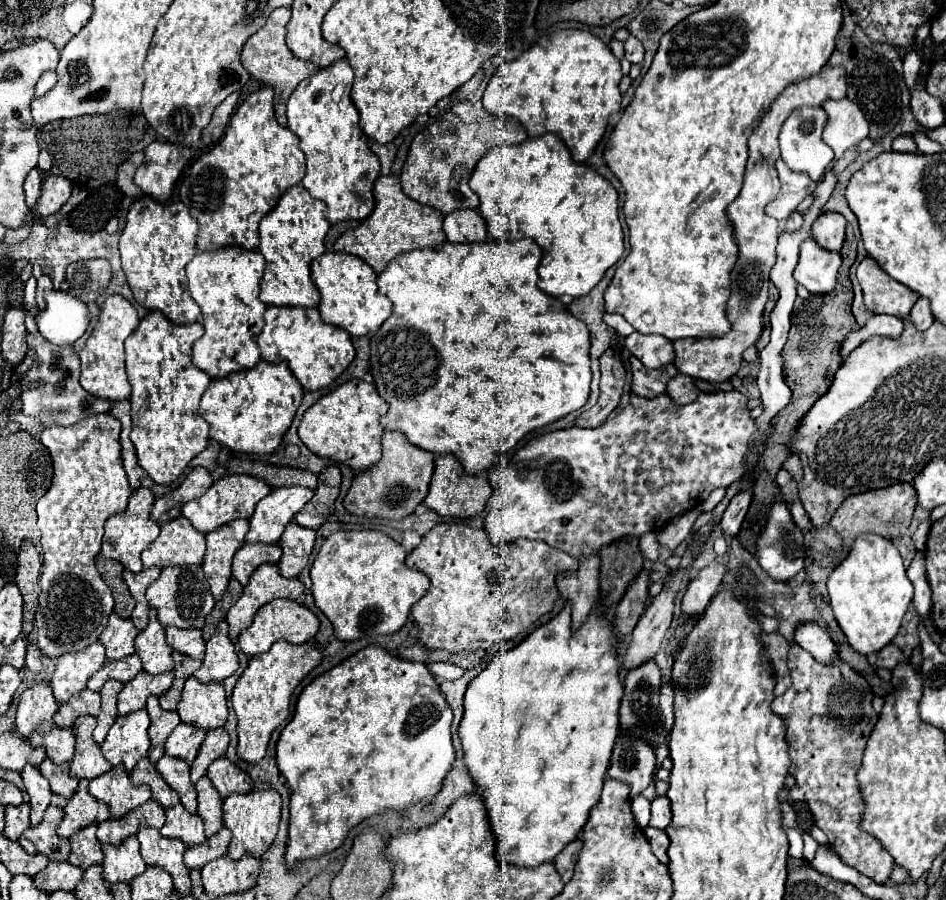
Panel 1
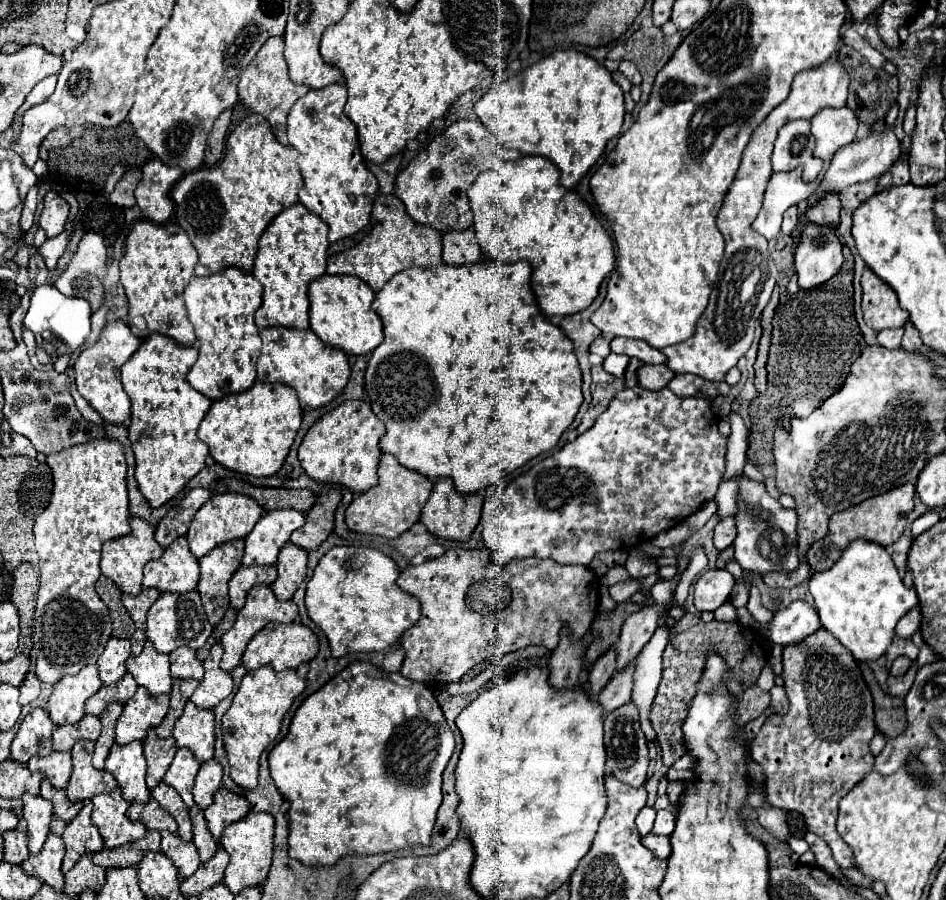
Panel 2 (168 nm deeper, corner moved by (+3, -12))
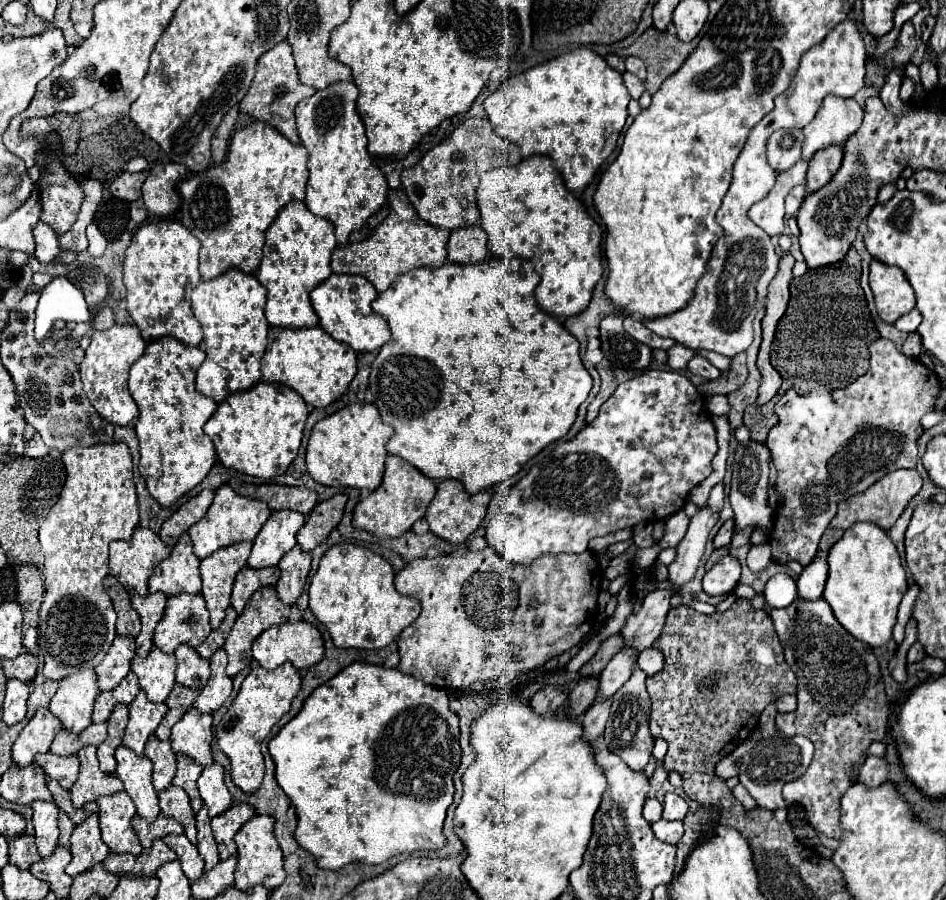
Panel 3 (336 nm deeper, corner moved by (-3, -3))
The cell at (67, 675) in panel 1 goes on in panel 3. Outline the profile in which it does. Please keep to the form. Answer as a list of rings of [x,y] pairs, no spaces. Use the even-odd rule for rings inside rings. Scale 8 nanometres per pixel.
[[[94,668],[80,670],[60,682],[58,692],[50,700],[50,712],[60,718],[66,730],[82,732],[92,724],[92,704],[98,694],[100,688],[96,684]]]

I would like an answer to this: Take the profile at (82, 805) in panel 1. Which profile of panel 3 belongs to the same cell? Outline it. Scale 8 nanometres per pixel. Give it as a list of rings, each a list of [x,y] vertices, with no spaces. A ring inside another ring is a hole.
[[[98,814],[88,816],[88,820],[84,820],[74,828],[70,838],[70,852],[72,852],[72,860],[66,866],[66,872],[70,876],[76,876],[88,870],[90,866],[94,866],[96,862],[102,862],[104,856],[110,852],[100,838]]]

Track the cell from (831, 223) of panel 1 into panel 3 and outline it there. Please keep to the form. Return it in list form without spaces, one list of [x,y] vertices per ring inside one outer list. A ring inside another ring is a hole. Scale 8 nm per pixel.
[[[828,146],[816,152],[814,160],[810,162],[810,172],[806,178],[806,194],[818,192],[822,186],[826,186],[840,170],[842,158],[844,158],[844,150],[840,146]]]

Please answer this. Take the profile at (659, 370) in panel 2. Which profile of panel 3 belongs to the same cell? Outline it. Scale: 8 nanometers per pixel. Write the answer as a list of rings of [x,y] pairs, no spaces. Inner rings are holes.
[[[674,344],[670,350],[668,350],[668,366],[672,370],[684,370],[688,360],[694,356],[694,352],[690,352],[688,348],[682,348],[680,344]]]

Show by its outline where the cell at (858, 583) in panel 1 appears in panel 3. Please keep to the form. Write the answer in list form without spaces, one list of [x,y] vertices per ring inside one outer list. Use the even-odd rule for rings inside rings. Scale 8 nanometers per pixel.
[[[870,522],[850,526],[842,540],[830,548],[828,566],[830,570],[824,598],[832,606],[836,620],[846,628],[846,632],[872,648],[888,644],[896,624],[900,600],[908,590],[902,560],[888,534]]]

